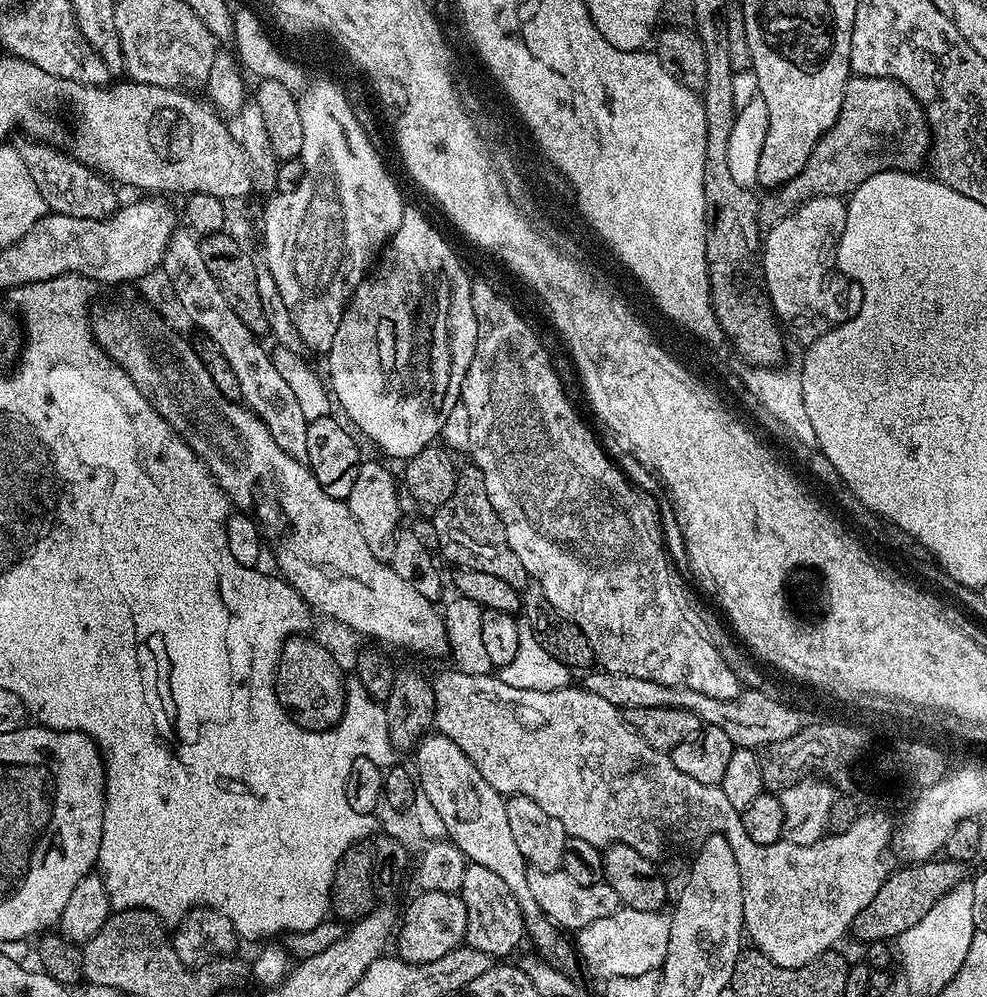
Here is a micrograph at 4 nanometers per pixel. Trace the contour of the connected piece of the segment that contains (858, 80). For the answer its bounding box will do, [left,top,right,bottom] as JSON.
[759,75,932,228]

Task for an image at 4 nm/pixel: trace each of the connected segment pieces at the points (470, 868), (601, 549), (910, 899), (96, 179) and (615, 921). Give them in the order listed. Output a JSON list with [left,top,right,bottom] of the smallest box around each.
[[458,863,526,958],[460,278,742,700],[851,858,966,945],[14,138,118,220],[575,907,670,981]]

